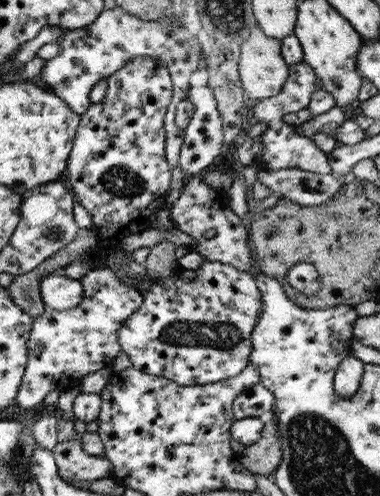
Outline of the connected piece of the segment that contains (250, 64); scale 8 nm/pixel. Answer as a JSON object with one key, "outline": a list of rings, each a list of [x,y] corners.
{"outline":[[[259,27],[254,28],[242,44],[238,68],[242,86],[253,102],[280,95],[290,76],[290,67],[281,53],[281,40],[266,36]]]}

